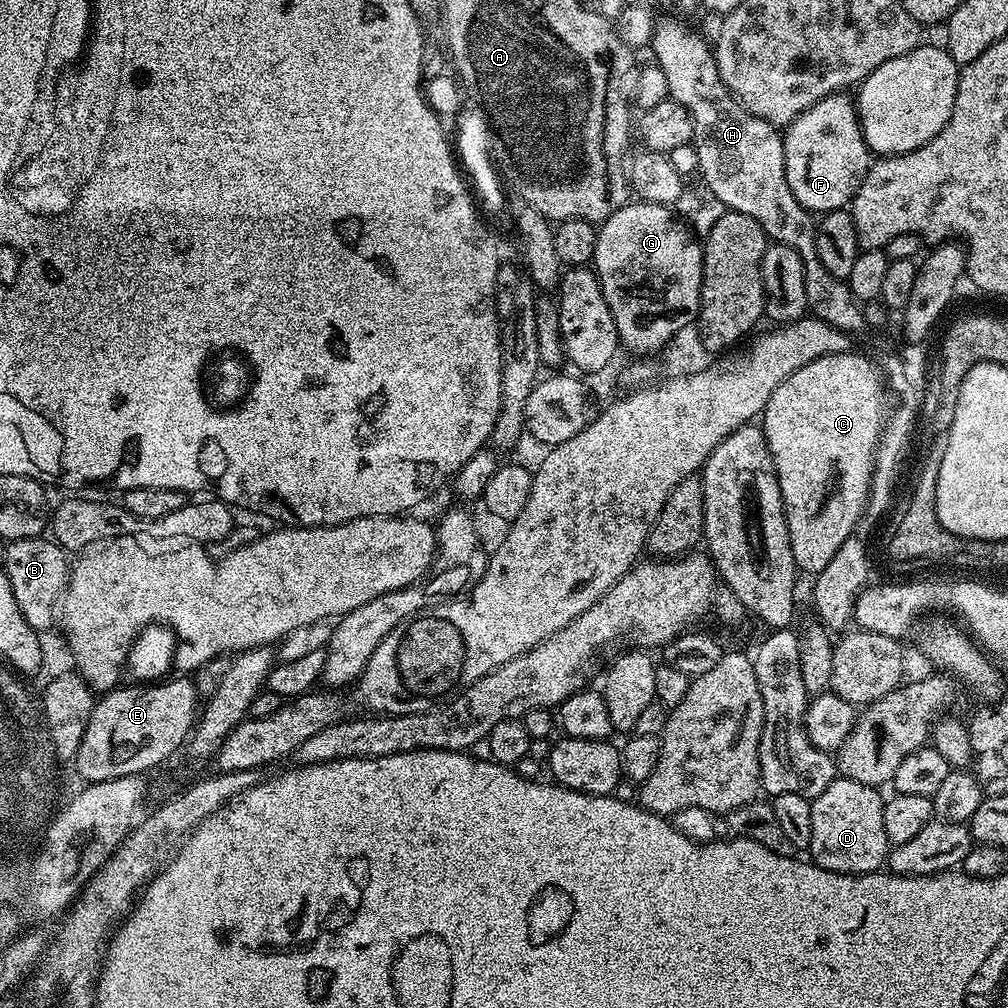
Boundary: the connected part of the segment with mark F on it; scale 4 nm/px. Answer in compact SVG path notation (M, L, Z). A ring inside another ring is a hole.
M837 94L822 98L783 129L782 135L786 182L790 182L796 201L813 214L847 209L870 167L868 143L860 129L853 97Z

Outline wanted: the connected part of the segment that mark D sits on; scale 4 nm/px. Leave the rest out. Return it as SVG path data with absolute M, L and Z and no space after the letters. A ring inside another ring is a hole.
M837 778L832 781L822 794L812 801L812 817L814 818L814 834L810 845L811 863L831 872L841 872L851 876L861 876L867 872L878 872L885 867L890 845L886 838L886 826L882 826L882 810L885 797L879 796L877 789L871 784L854 782Z

